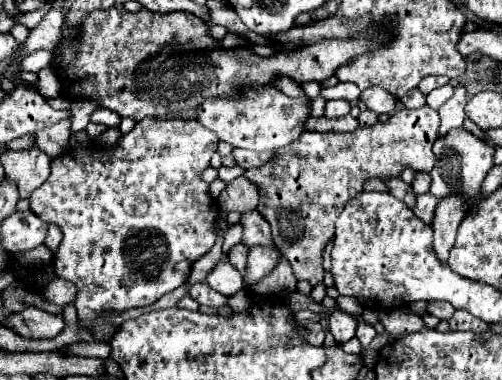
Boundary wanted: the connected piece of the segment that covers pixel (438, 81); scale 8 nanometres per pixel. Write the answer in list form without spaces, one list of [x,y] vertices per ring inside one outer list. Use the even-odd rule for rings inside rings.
[[[425,77],[425,79],[419,83],[419,89],[421,89],[423,95],[429,95],[435,87],[441,87],[441,85],[445,85],[445,83],[449,83],[447,77]]]

